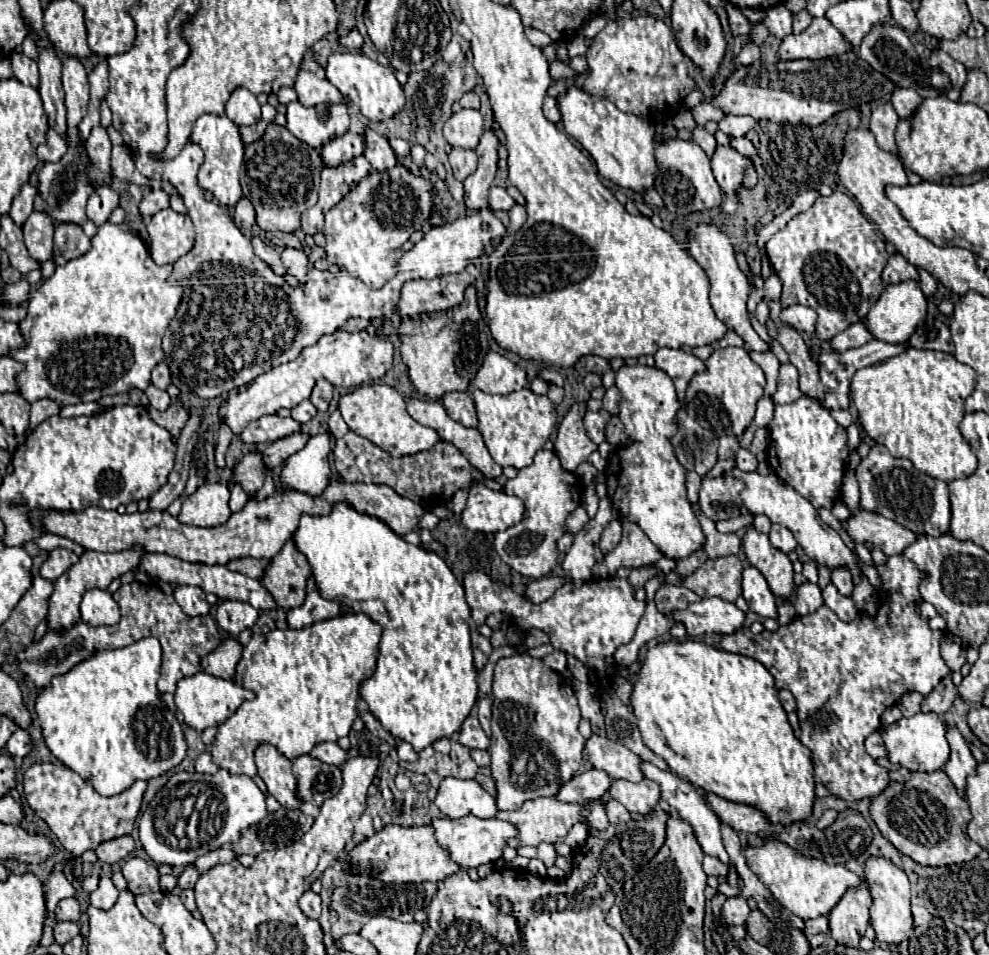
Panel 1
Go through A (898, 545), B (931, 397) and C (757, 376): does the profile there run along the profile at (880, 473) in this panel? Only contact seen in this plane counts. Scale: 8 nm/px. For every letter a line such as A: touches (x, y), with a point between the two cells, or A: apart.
A: touches (892, 520)
B: touches (911, 463)
C: apart

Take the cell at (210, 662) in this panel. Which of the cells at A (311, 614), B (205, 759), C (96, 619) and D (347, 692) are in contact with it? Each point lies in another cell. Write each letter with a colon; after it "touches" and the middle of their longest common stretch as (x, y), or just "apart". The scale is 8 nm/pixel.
A: apart
B: apart
C: apart
D: touches (237, 663)

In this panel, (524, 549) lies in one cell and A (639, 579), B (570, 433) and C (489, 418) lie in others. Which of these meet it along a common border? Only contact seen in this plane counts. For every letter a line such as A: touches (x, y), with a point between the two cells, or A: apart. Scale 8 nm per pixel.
A: apart
B: touches (561, 464)
C: touches (532, 461)

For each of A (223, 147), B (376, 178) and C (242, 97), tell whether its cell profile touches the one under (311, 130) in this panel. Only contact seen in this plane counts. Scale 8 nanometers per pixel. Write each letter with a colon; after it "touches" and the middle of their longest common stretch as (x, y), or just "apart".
A: apart
B: apart
C: apart

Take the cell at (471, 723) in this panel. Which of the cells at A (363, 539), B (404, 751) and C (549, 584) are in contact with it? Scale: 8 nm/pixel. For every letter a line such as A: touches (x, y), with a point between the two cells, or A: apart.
A: touches (463, 722)
B: apart
C: apart

